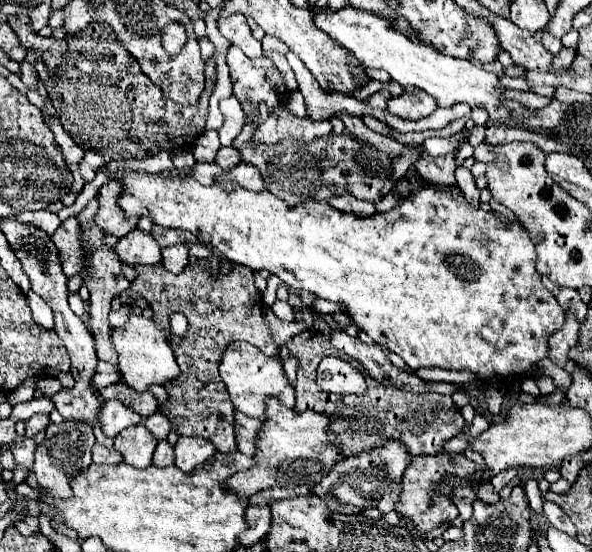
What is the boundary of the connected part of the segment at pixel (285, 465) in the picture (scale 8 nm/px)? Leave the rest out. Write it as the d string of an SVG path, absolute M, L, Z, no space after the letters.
M270 397L266 401L264 429L258 433L258 453L254 457L256 465L248 471L234 473L228 481L228 487L238 491L242 497L250 497L250 495L254 495L262 489L270 489L270 487L296 487L298 483L318 483L318 481L322 481L322 477L326 477L326 473L330 473L330 469L342 457L338 453L338 447L328 437L332 423L334 423L334 417L328 417L324 413L314 413L314 411L298 413L294 409L286 409L278 399Z

